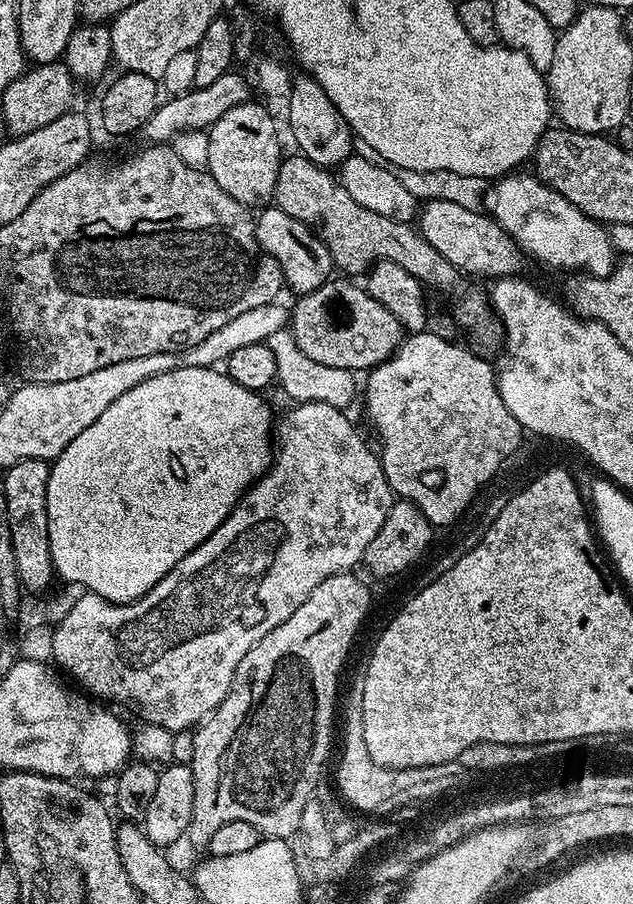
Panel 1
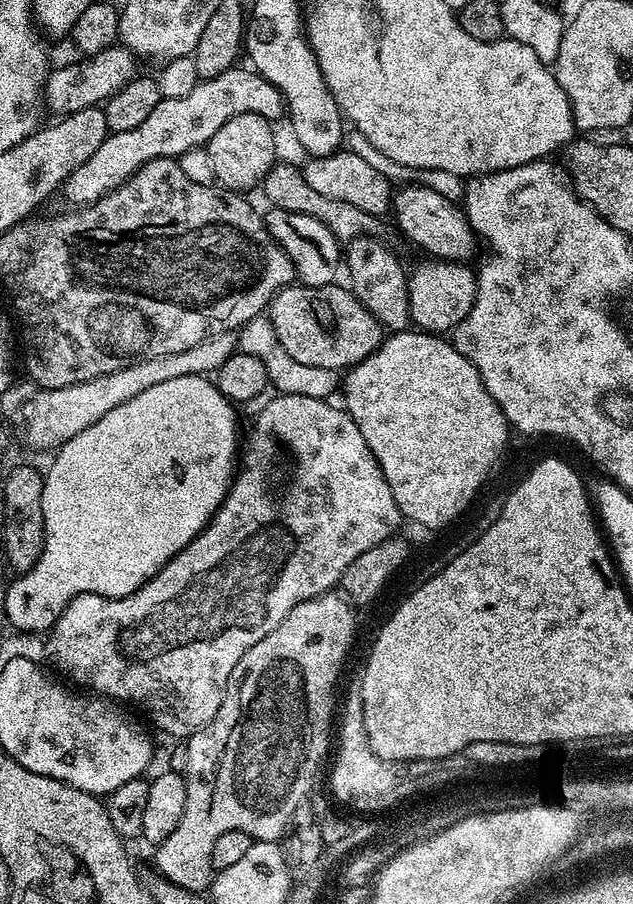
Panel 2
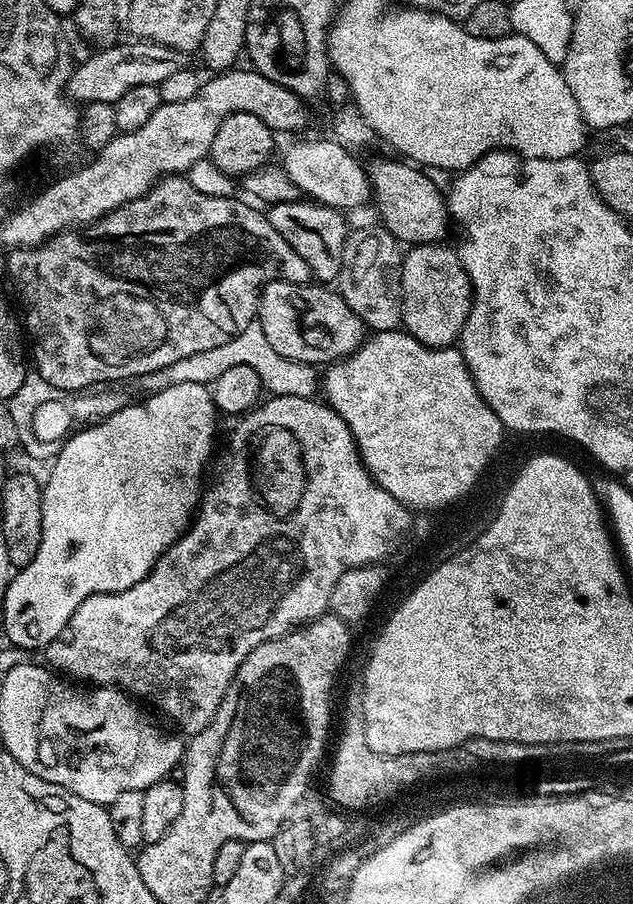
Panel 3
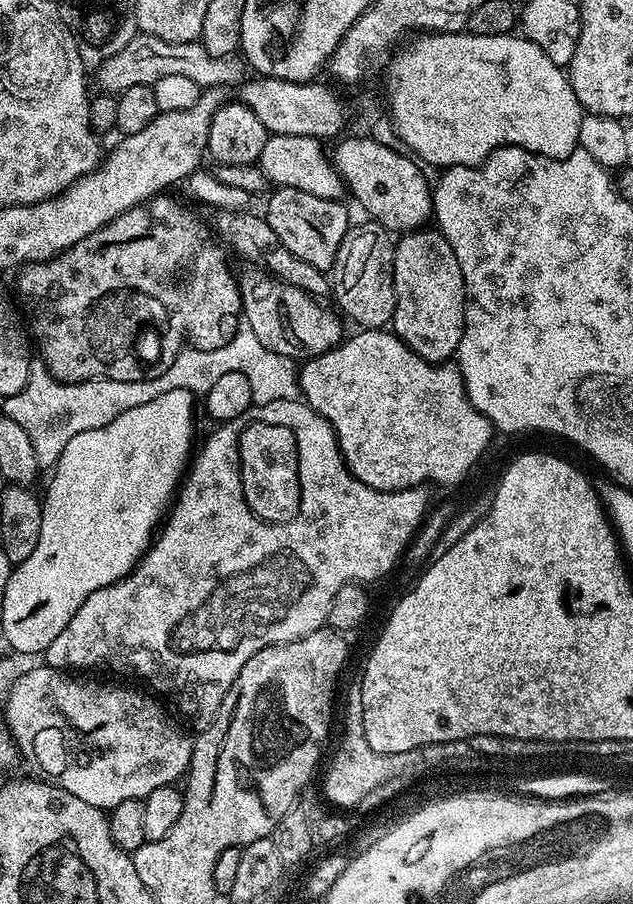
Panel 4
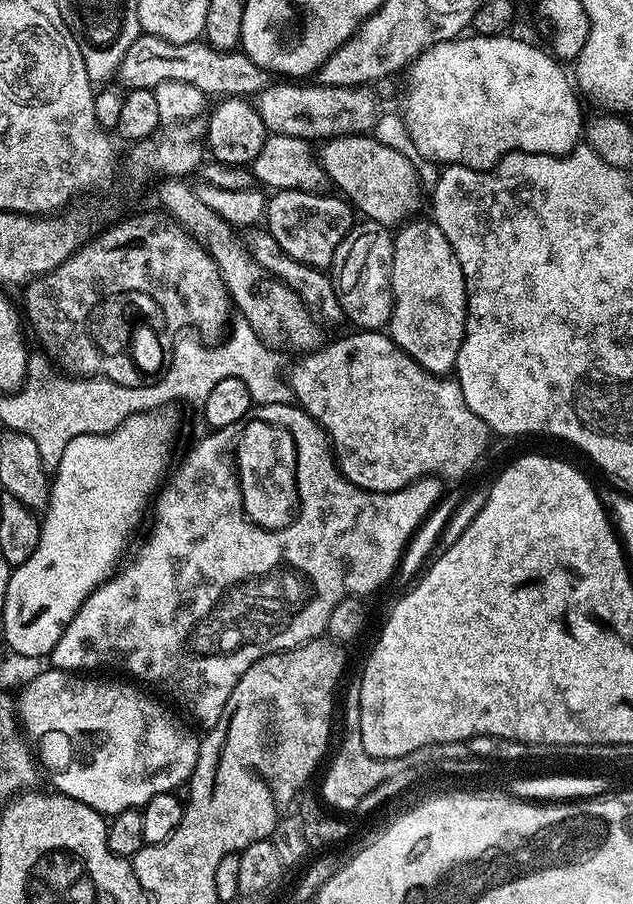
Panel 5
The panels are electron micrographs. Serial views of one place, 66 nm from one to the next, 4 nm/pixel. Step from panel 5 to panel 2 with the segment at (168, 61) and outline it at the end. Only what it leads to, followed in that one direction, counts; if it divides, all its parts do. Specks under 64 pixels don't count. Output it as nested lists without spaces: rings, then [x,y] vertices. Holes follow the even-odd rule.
[[[113,46],[102,50],[100,53],[89,56],[80,60],[81,64],[68,64],[65,68],[53,67],[48,74],[48,82],[44,85],[42,93],[43,99],[46,101],[46,108],[53,112],[53,117],[72,116],[78,110],[86,110],[103,105],[114,94],[118,94],[118,90],[122,90],[122,86],[126,86],[138,75],[138,57],[136,57],[129,48],[123,46]]]

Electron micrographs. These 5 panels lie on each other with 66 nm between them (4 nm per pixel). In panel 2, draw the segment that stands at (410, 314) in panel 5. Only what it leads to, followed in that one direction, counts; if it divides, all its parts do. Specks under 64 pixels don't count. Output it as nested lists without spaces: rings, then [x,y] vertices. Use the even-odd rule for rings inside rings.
[[[424,258],[424,261],[413,272],[410,272],[410,275],[407,277],[408,309],[412,315],[412,324],[419,331],[433,334],[448,334],[468,317],[476,301],[476,272],[473,269],[468,269],[468,267],[469,265],[464,262]]]

